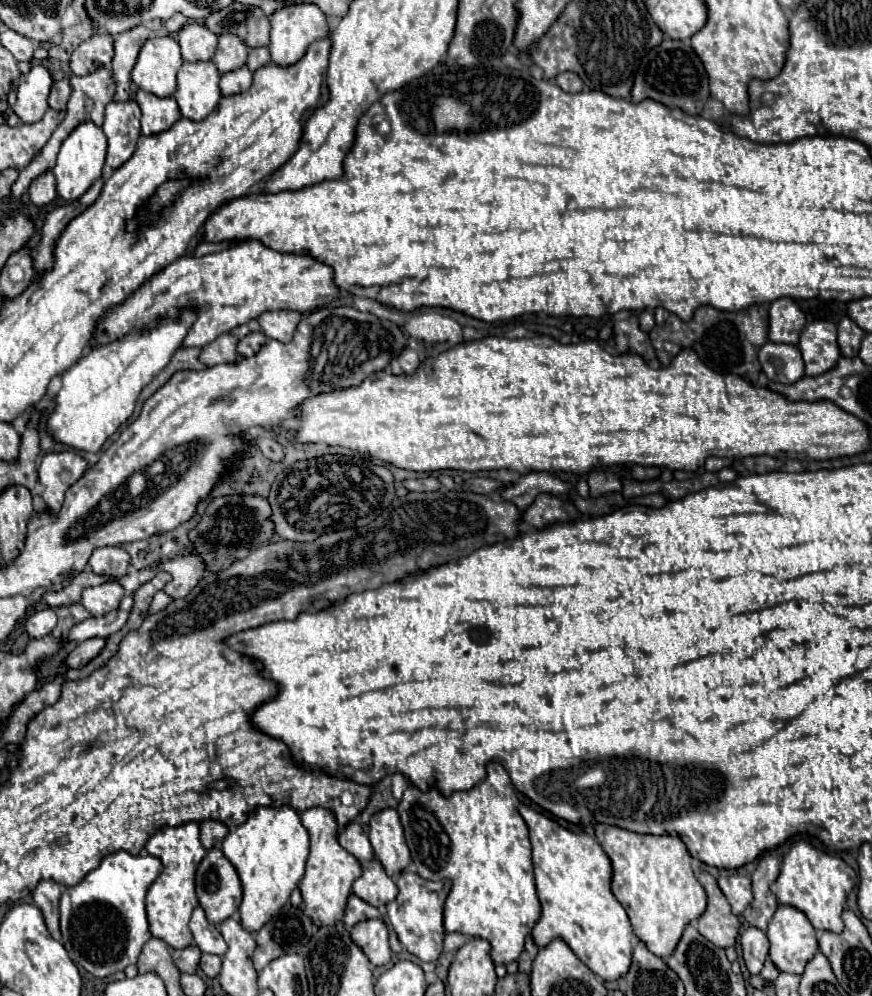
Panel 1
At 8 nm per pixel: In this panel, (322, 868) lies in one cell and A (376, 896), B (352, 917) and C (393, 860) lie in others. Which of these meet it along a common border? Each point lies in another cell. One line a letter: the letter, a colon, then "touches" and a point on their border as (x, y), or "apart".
A: touches (356, 878)
B: touches (344, 906)
C: apart

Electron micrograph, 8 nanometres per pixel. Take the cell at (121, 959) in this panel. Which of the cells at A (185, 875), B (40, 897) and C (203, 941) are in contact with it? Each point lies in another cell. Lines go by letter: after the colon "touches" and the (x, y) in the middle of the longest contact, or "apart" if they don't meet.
A: touches (149, 887)
B: touches (59, 915)
C: apart

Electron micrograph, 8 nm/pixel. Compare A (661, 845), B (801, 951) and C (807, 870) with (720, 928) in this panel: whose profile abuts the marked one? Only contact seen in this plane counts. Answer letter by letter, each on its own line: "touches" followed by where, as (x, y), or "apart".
A: touches (705, 894)
B: apart
C: apart

